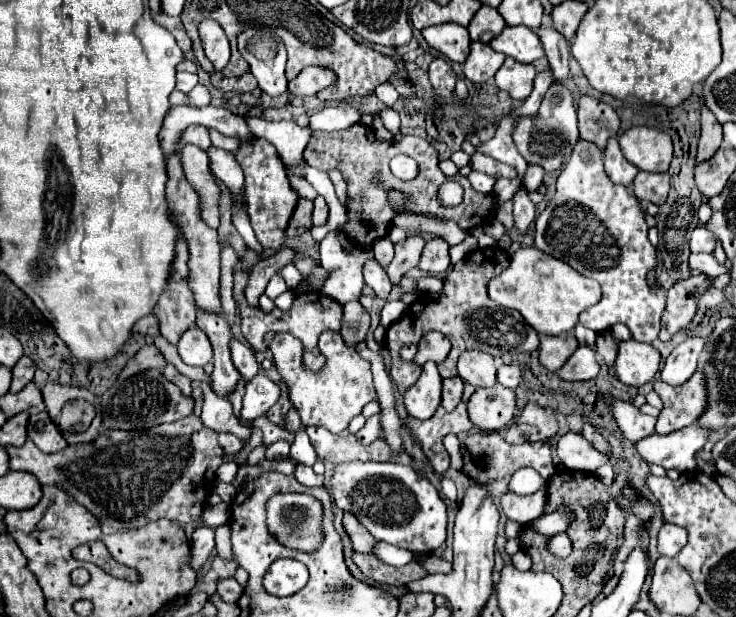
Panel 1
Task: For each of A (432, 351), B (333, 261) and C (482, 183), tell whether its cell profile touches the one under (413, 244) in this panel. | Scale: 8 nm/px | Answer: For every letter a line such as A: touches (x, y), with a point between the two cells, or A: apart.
A: apart
B: apart
C: apart

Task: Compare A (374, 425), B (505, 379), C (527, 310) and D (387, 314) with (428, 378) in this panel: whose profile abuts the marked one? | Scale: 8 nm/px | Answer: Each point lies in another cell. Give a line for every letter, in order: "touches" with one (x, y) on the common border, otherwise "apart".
A: apart
B: apart
C: apart
D: apart

